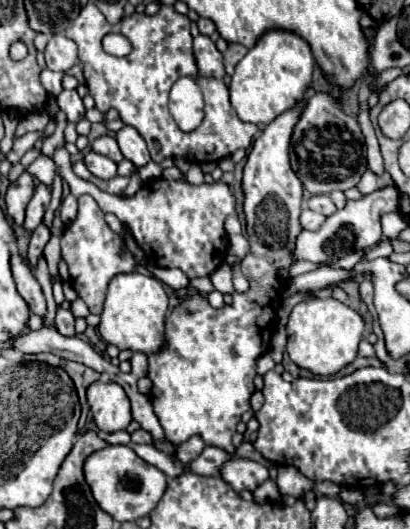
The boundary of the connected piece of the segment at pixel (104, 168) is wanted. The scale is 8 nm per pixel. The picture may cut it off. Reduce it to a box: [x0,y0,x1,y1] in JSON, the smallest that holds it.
[85,150,117,178]

